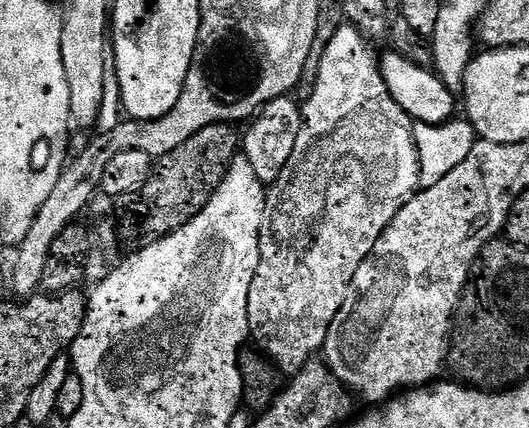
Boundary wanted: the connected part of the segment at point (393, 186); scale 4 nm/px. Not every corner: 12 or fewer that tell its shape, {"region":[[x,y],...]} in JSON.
{"region":[[344,23],[272,182],[251,340],[323,350],[421,188],[412,118]]}

